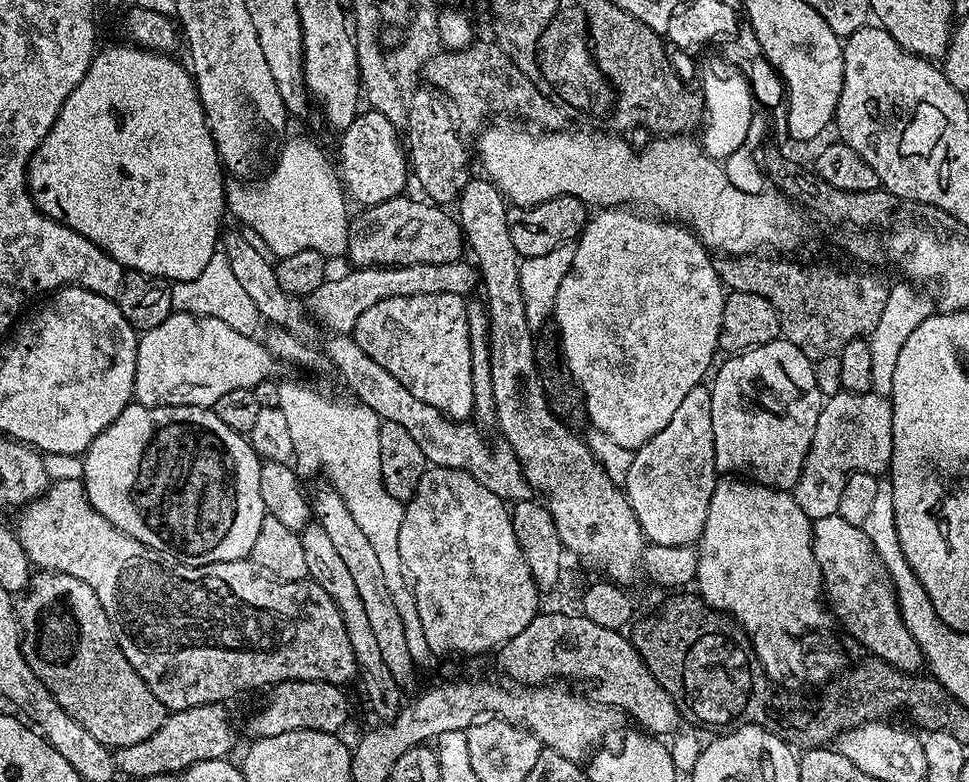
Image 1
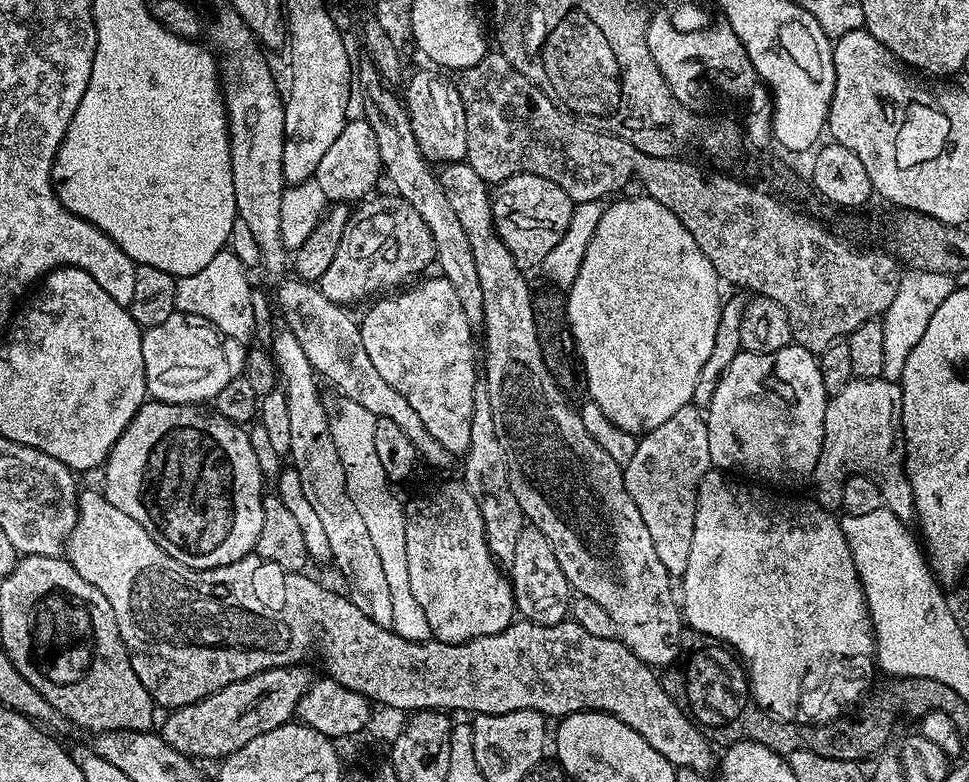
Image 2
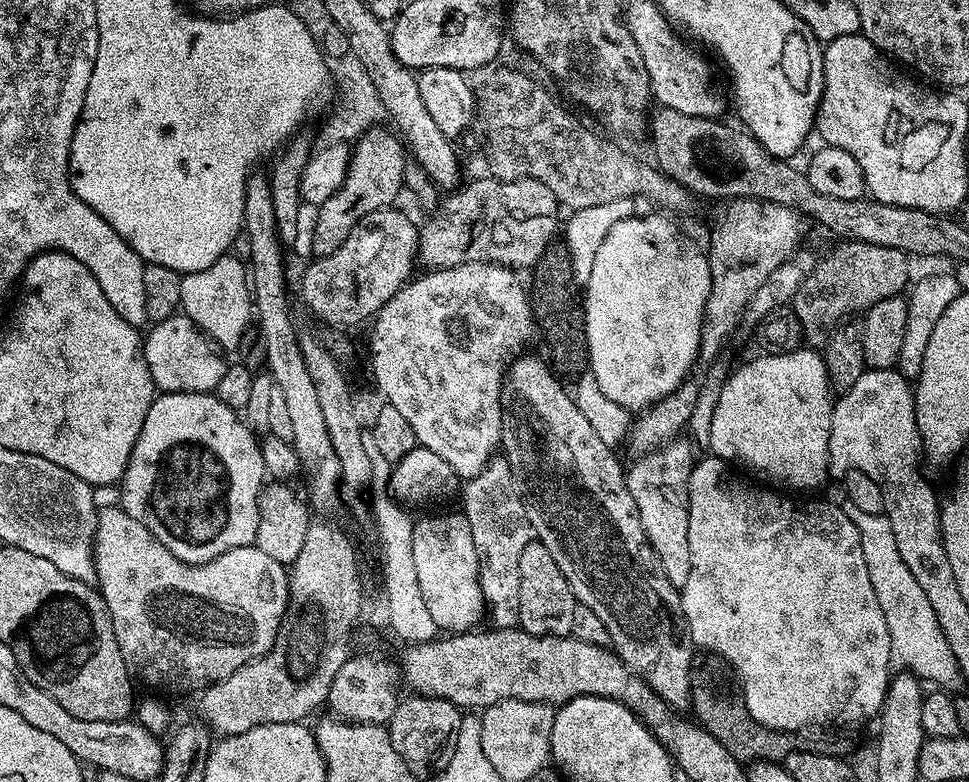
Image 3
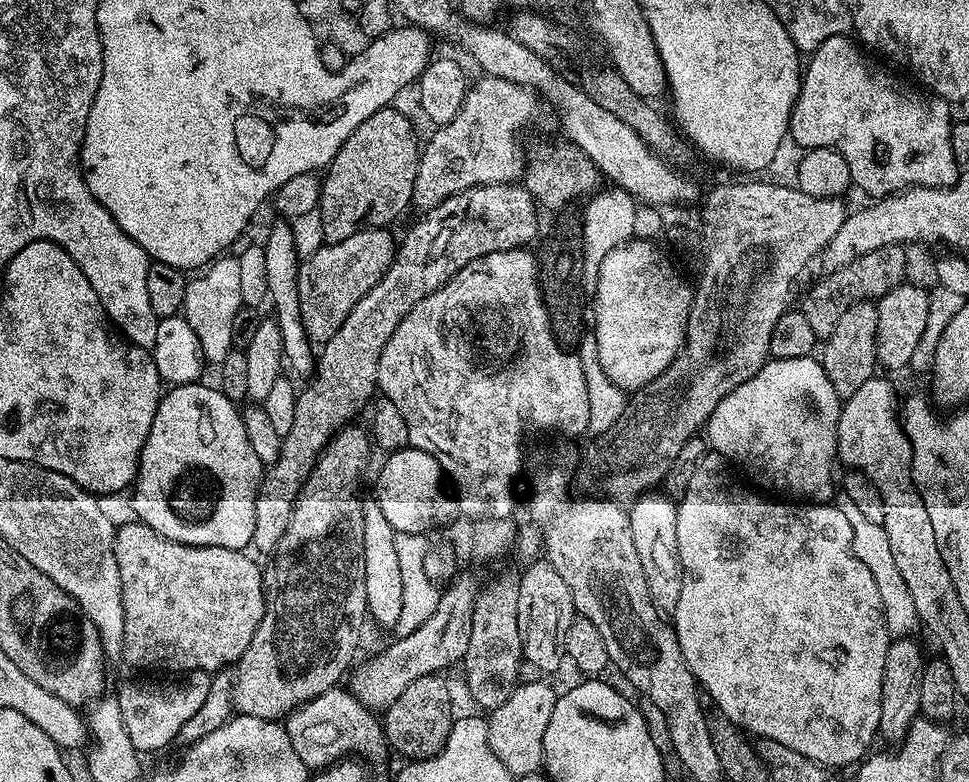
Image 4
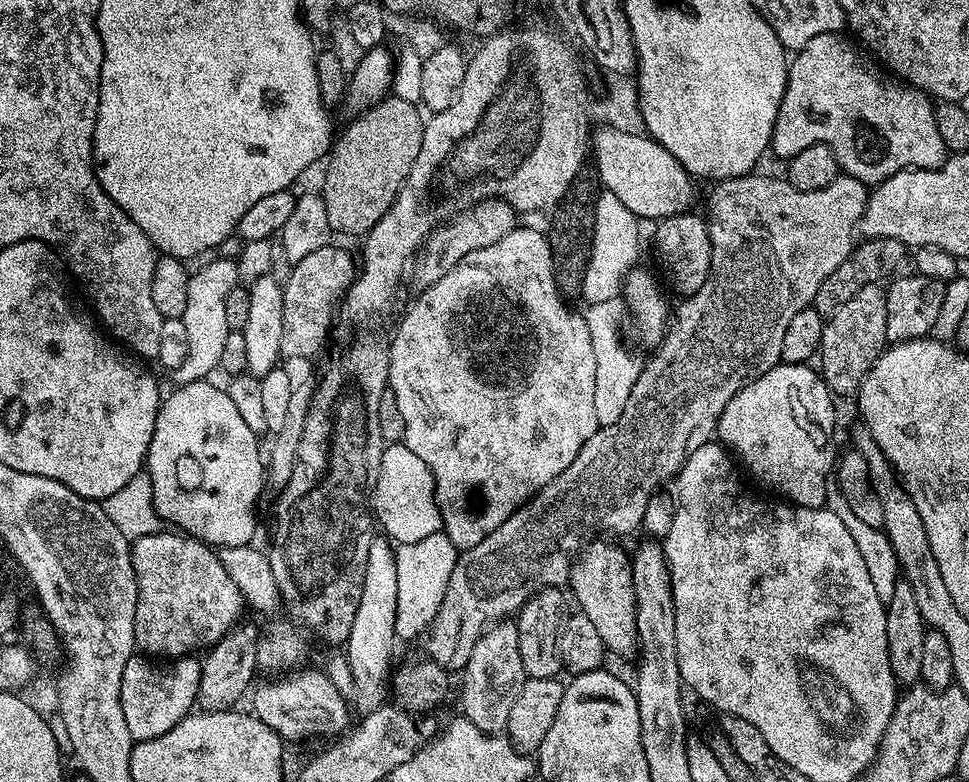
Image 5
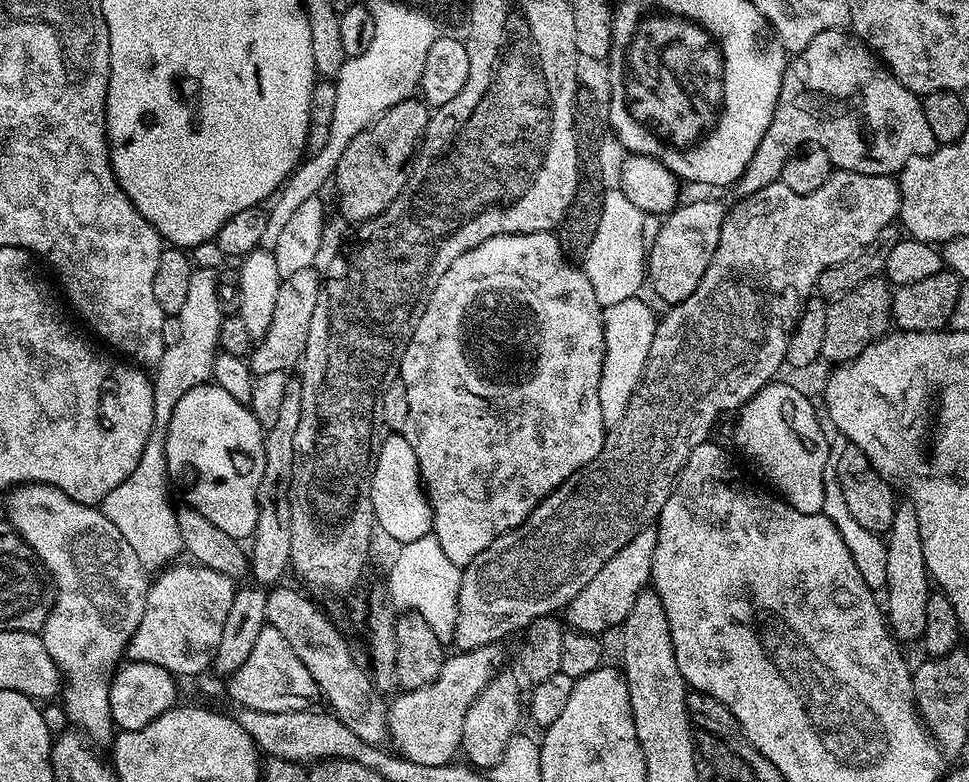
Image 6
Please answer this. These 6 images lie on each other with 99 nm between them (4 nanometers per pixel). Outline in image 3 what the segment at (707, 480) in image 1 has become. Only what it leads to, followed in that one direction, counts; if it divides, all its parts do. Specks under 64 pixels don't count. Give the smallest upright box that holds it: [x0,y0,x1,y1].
[627,438,694,589]

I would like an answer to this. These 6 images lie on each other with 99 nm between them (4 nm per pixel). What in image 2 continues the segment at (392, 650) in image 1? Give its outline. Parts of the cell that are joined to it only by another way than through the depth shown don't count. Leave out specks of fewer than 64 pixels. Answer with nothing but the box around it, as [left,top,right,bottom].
[270,330,394,628]

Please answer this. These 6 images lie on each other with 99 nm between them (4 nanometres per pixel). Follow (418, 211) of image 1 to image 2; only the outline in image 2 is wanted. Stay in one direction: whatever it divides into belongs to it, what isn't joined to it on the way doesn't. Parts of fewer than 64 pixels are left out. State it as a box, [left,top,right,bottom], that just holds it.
[318,194,436,306]

